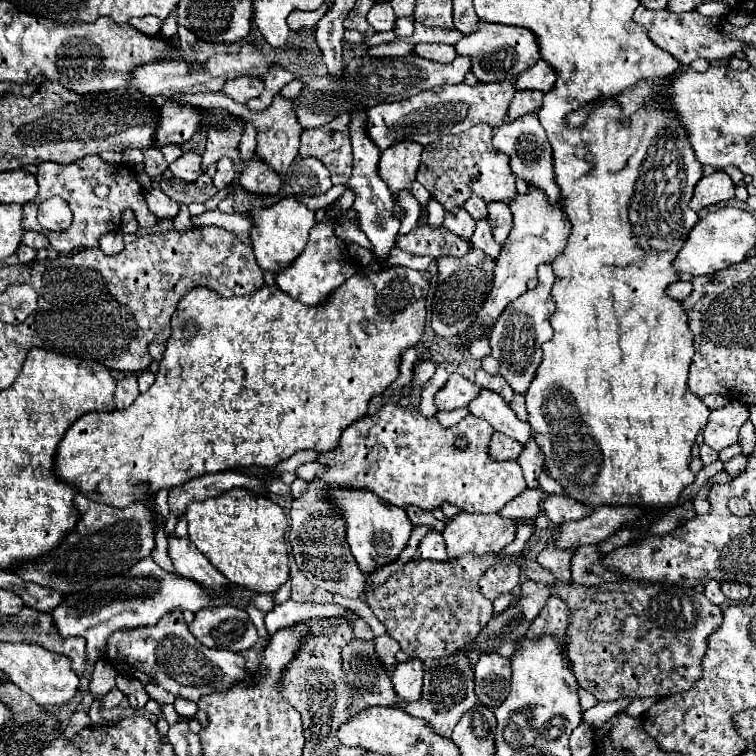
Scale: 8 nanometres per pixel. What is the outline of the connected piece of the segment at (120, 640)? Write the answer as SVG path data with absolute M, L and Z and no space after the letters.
M172 610L160 618L156 626L142 626L132 630L118 630L106 642L106 658L118 674L130 676L138 682L156 684L176 698L198 702L202 696L228 690L236 682L254 684L254 676L246 670L246 658L238 652L202 646L188 630L180 610Z

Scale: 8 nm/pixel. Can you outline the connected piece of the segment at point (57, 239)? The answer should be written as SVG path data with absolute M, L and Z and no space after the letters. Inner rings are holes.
M92 154L92 156L84 156L76 162L70 164L56 164L56 162L42 162L38 166L38 196L24 204L24 230L36 230L42 232L50 238L50 244L56 252L60 254L70 254L74 250L84 250L84 248L98 248L98 240L100 236L108 234L108 232L116 232L122 224L122 212L124 210L132 210L138 216L138 226L140 228L154 228L160 220L148 210L146 206L146 198L144 190L136 182L136 173L131 168L126 168L122 164L109 164ZM96 184L106 184L110 186L110 196L108 198L98 198L94 194L94 186ZM50 196L62 196L70 208L72 208L72 226L68 230L62 232L50 232L50 230L42 230L38 220L36 220L36 210L38 204L44 202Z

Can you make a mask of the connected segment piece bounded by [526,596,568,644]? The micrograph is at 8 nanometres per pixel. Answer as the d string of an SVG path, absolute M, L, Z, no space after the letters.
M552 596L552 598L548 598L546 606L532 622L526 636L536 638L540 634L554 632L566 644L566 628L568 628L568 606L564 602L560 602L560 598Z

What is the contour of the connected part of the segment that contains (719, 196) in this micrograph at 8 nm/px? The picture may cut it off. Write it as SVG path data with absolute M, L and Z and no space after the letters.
M718 170L710 176L704 176L698 182L694 198L692 198L692 206L698 212L700 208L706 208L706 206L730 200L730 198L734 198L734 182L730 180L726 172Z

